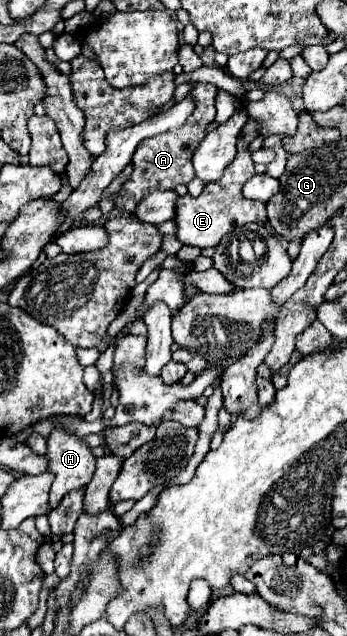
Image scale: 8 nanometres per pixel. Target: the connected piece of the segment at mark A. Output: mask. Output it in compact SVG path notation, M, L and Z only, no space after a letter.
M195 84L191 90L191 96L197 102L195 112L189 116L185 126L163 132L157 136L151 136L139 144L133 158L133 174L129 182L125 182L123 190L115 196L115 210L131 214L135 208L135 202L139 202L143 196L147 196L153 190L175 190L179 184L189 184L195 178L195 170L191 164L193 152L197 150L199 142L207 136L207 126L215 120L215 92L217 86L213 84Z

